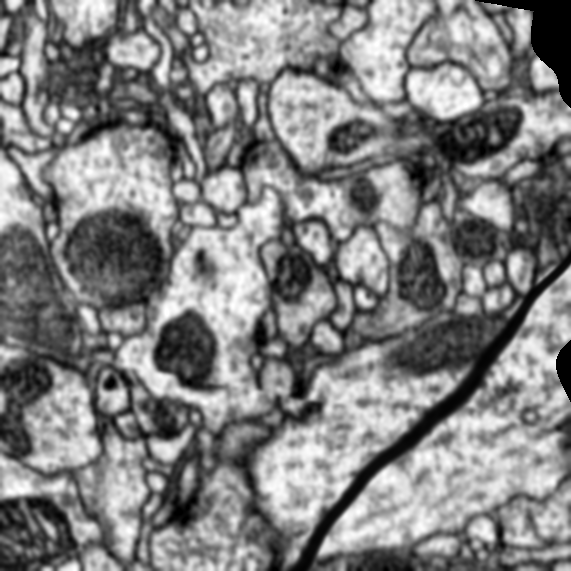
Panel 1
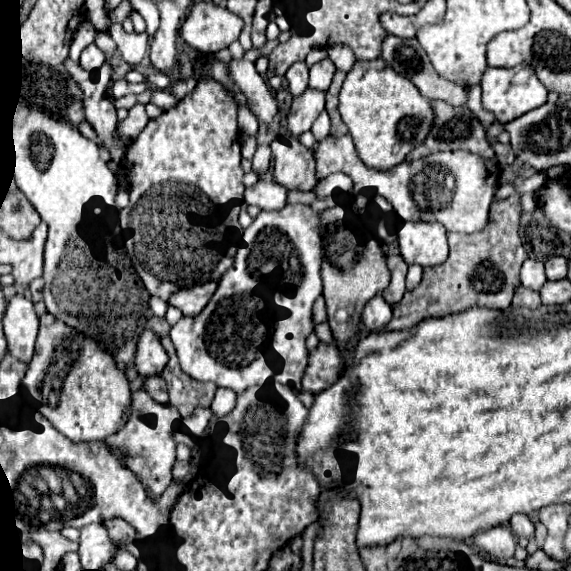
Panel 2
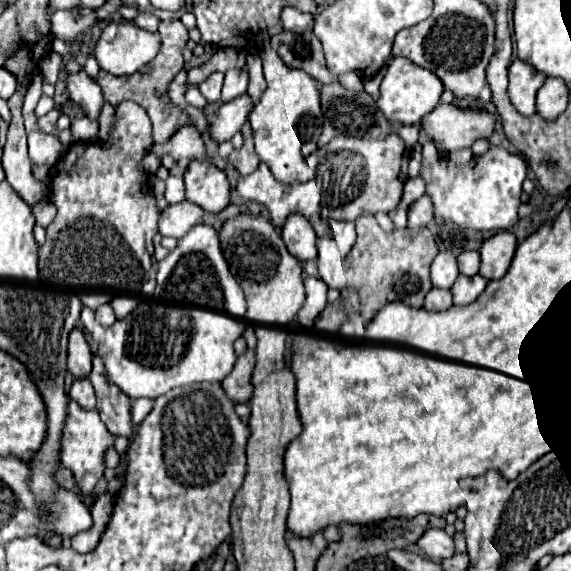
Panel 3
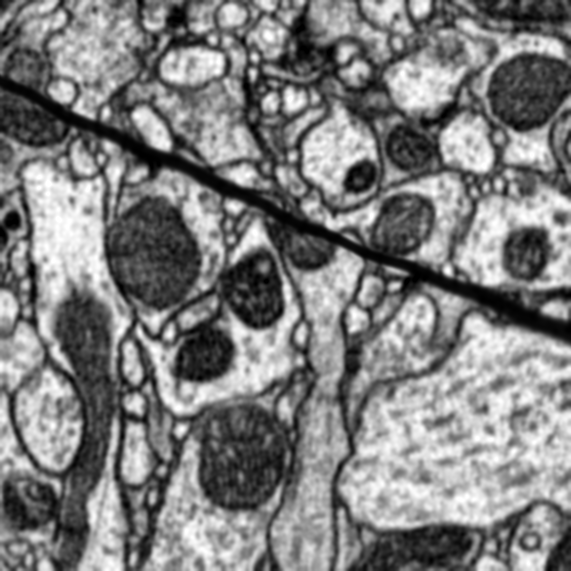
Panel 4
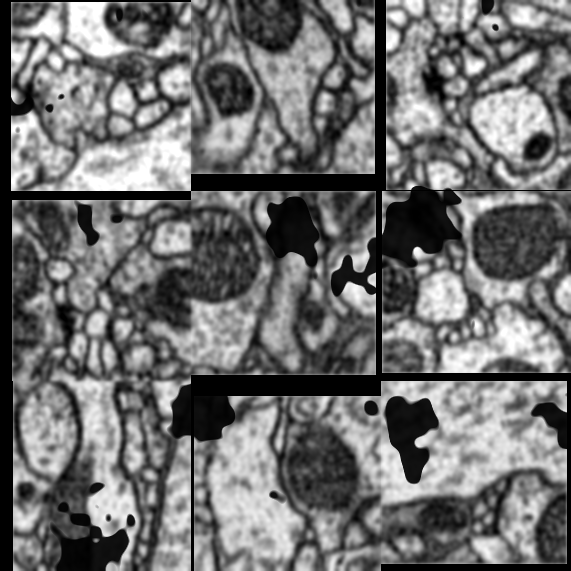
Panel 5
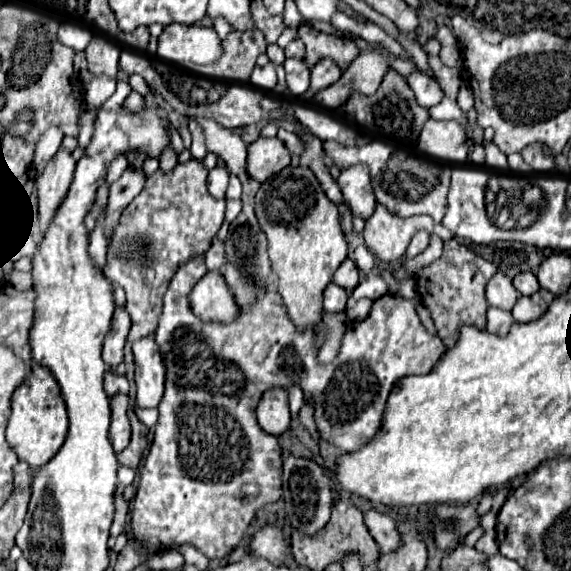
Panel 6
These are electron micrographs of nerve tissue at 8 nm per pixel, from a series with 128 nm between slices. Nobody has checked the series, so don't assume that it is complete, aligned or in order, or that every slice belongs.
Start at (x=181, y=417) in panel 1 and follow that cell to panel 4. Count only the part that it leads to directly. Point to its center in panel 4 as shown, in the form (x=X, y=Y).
(x=160, y=424)

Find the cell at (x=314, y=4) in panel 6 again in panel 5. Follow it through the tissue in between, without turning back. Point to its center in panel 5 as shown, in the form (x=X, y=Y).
(x=470, y=2)

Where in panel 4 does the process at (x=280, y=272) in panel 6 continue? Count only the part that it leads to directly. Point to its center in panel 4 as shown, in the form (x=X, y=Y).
(x=328, y=267)

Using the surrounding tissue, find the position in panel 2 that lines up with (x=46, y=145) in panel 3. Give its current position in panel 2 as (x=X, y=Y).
(x=134, y=114)

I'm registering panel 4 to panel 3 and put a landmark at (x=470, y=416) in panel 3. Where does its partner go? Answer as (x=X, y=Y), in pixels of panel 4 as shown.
(x=528, y=461)

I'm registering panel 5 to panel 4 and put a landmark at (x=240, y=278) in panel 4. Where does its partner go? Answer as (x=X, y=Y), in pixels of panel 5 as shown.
(x=211, y=70)

